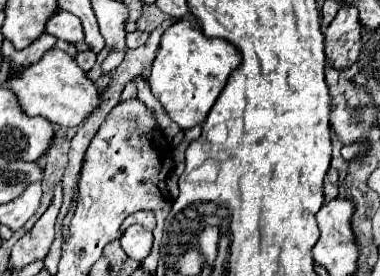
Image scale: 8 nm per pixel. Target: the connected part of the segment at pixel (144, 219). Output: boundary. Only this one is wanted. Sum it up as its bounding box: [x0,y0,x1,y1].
[121,211,155,231]

